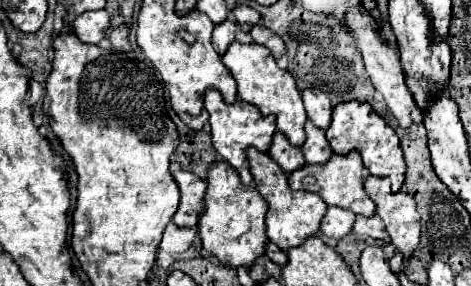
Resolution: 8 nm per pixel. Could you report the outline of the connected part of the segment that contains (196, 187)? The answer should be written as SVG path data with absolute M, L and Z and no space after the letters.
M175 171L173 179L181 189L181 203L177 213L173 215L173 223L179 227L195 227L197 217L203 209L203 195L205 195L205 181L199 179L195 173L189 171Z

